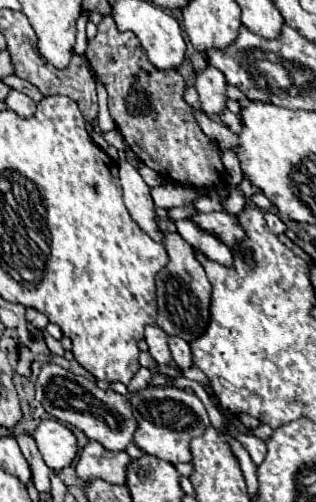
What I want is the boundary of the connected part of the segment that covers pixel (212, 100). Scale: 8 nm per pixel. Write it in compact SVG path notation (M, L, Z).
M205 67L195 75L195 89L199 93L201 111L221 113L225 109L225 77L215 67Z

